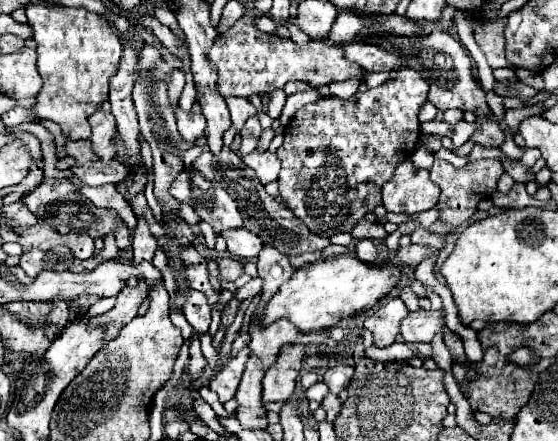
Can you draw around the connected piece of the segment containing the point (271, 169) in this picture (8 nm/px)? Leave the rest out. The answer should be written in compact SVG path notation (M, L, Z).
M253 149L249 155L243 155L243 163L257 173L257 177L263 185L269 181L275 181L279 177L281 161L277 159L277 153Z

